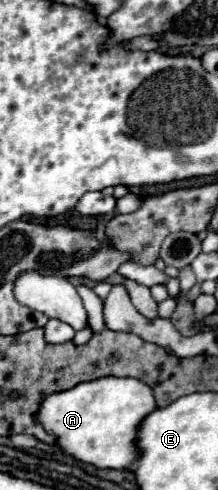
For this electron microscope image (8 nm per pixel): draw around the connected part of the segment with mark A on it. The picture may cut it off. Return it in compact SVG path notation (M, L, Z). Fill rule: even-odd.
M102 377L80 383L64 393L48 395L36 419L50 435L56 435L56 445L62 447L66 455L100 469L126 469L140 459L136 445L138 429L154 409L154 391L144 381L134 377Z

